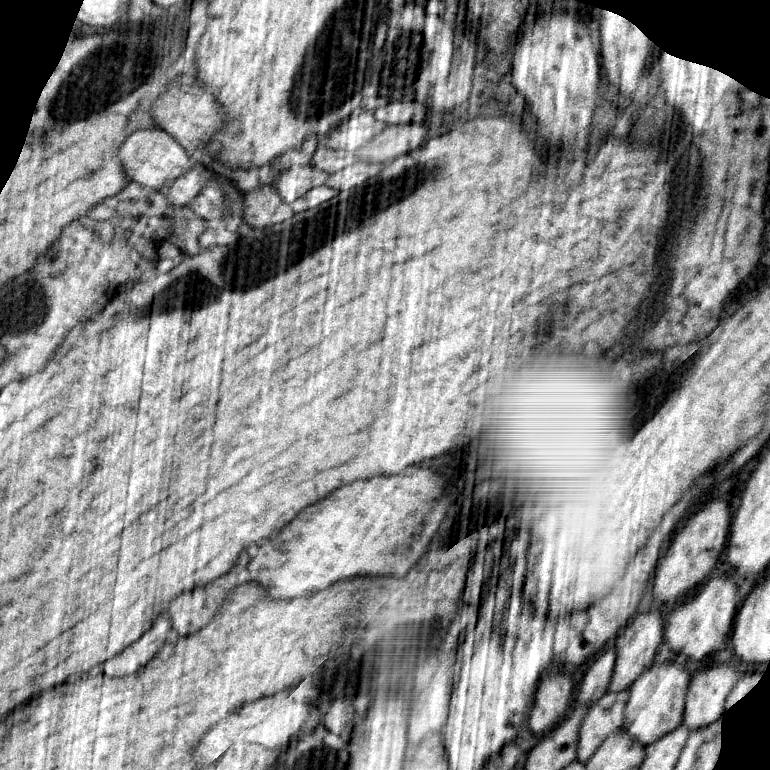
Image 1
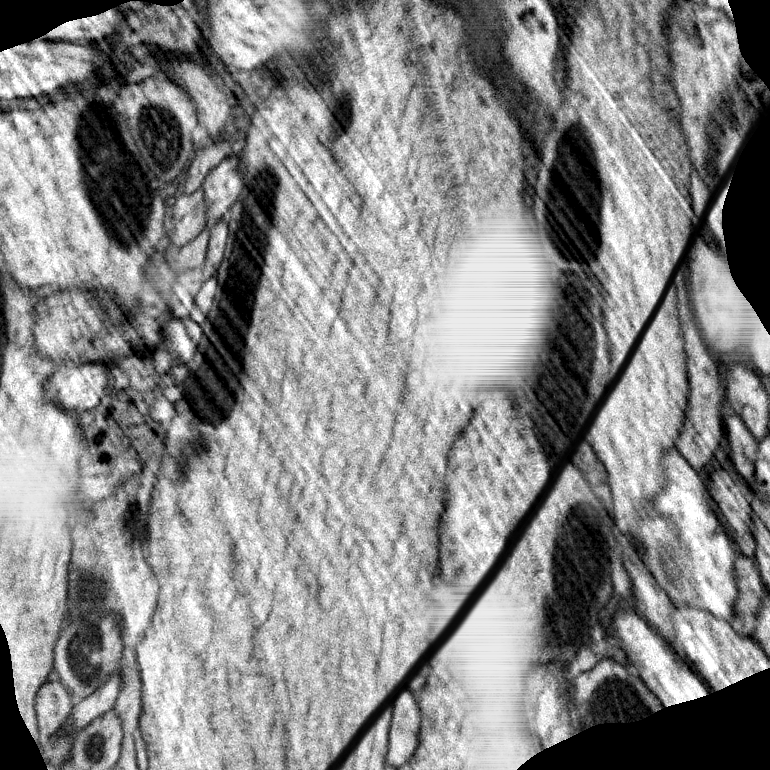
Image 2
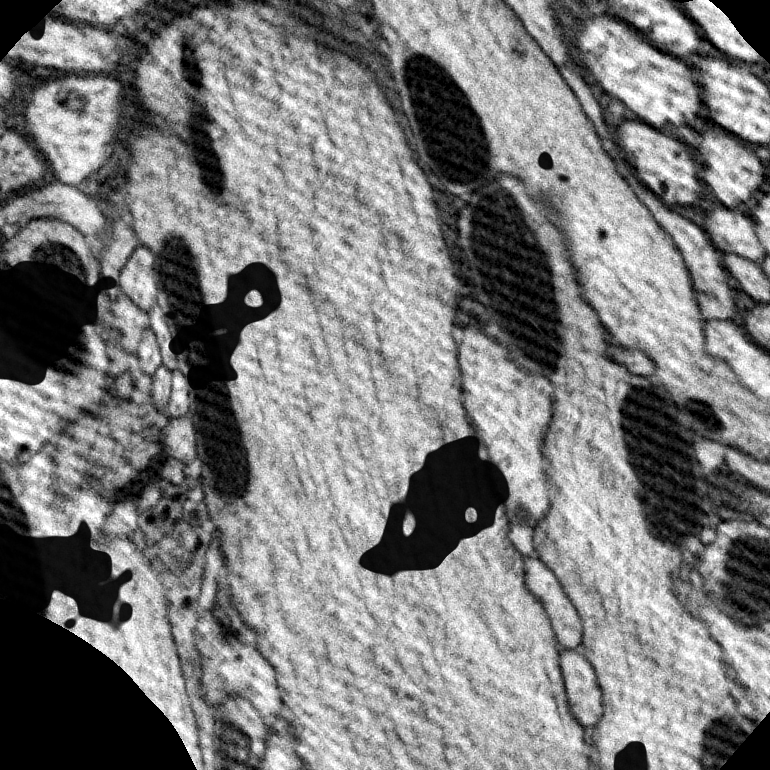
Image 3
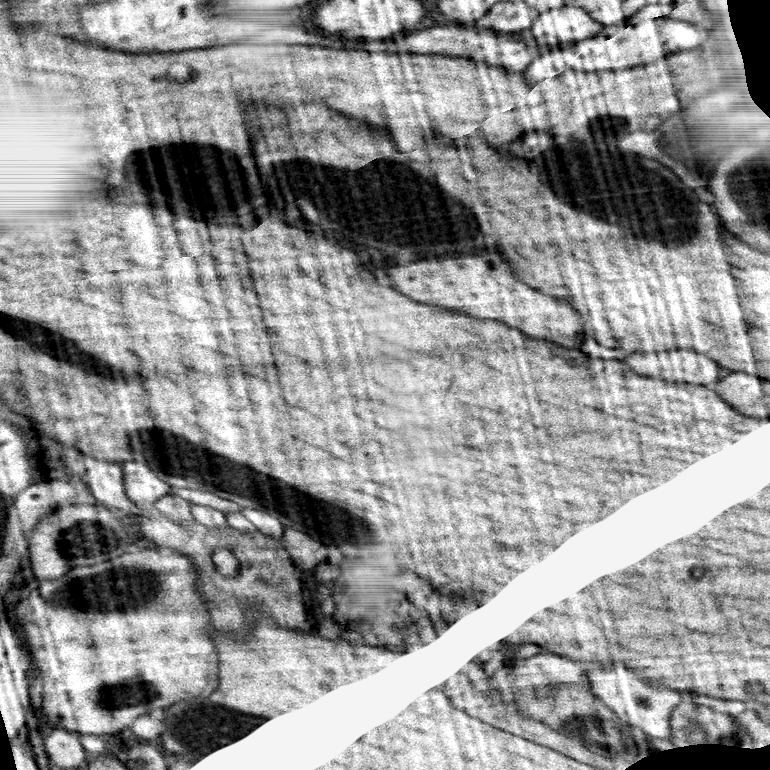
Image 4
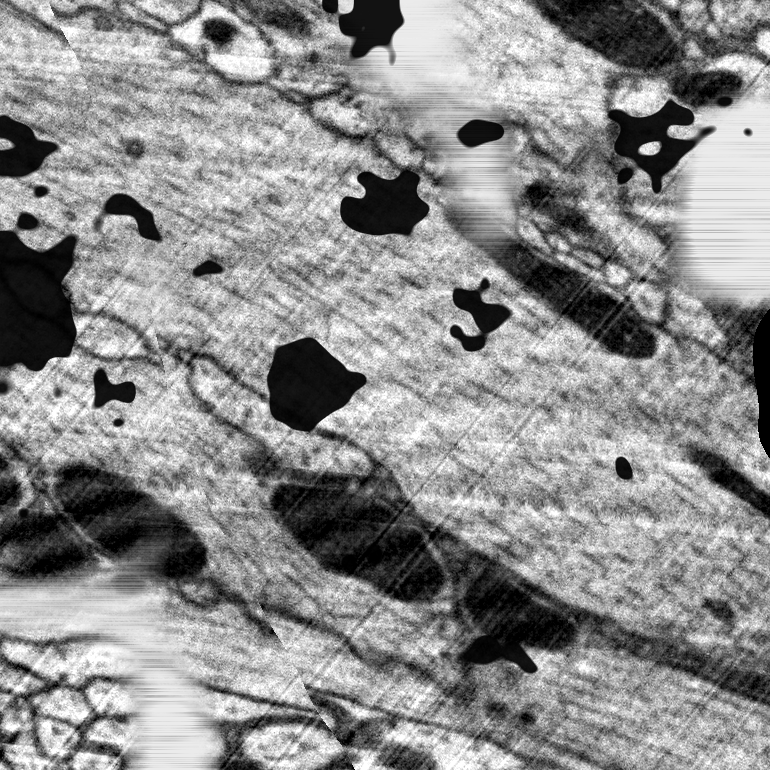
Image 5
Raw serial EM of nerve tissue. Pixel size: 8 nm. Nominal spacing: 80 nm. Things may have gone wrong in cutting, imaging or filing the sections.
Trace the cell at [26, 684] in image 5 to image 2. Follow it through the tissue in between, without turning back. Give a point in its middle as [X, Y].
[752, 592]

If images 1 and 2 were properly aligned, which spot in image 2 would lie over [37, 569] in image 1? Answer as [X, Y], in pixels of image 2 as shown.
[299, 758]

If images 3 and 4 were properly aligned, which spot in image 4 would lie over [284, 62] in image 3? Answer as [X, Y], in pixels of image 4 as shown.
[49, 267]

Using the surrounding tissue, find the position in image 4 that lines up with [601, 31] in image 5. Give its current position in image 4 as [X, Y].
[233, 729]

